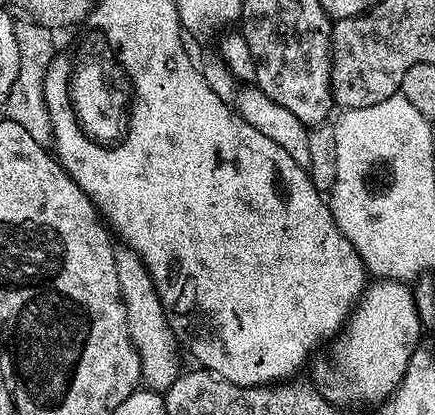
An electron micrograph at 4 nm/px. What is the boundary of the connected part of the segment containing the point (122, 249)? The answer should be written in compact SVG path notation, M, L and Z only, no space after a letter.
M120 245L114 253L114 269L118 269L118 289L126 309L128 335L132 338L140 358L140 378L143 386L147 390L163 393L182 371L180 359L176 356L178 340L170 329L168 318L162 309L162 301L144 262L129 247Z

